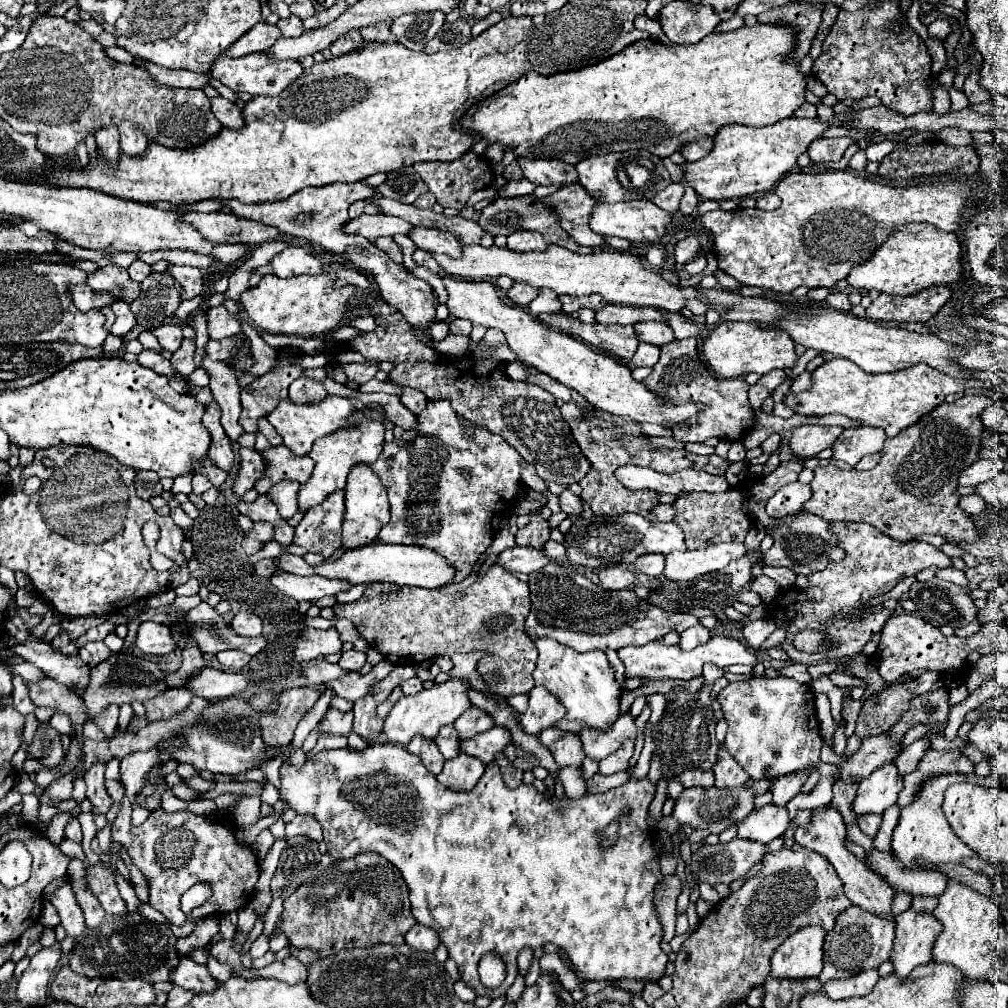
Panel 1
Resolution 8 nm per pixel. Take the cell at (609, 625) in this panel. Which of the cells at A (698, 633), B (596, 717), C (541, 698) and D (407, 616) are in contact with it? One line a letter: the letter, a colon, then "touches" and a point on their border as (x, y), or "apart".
A: touches (689, 628)
B: touches (568, 646)
C: apart
D: touches (528, 613)

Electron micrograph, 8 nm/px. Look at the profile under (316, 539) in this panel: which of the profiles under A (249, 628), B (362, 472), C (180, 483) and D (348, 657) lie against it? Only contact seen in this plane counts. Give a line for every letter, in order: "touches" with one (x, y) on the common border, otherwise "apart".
A: apart
B: touches (343, 517)
C: apart
D: apart

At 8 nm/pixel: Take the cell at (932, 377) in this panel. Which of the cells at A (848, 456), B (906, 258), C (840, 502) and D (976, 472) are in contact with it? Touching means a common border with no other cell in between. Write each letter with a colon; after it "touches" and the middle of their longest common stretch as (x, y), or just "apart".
A: touches (876, 426)
B: apart
C: touches (916, 421)
D: apart

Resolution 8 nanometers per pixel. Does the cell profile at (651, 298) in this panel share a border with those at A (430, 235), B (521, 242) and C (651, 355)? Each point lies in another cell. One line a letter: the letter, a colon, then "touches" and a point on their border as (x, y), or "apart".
A: touches (451, 256)
B: touches (527, 252)
C: apart

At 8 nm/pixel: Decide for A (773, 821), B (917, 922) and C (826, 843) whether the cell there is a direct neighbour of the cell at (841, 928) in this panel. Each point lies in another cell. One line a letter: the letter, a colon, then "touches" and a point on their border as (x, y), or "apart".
A: apart
B: touches (894, 938)
C: touches (872, 912)

